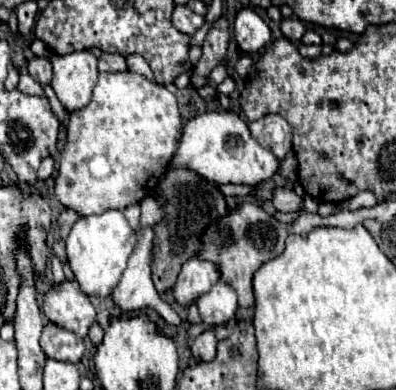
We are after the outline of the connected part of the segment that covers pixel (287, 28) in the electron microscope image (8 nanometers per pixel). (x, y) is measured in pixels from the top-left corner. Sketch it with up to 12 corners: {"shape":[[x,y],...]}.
{"shape":[[299,18],[281,22],[281,32],[289,40],[299,42],[305,26]]}

